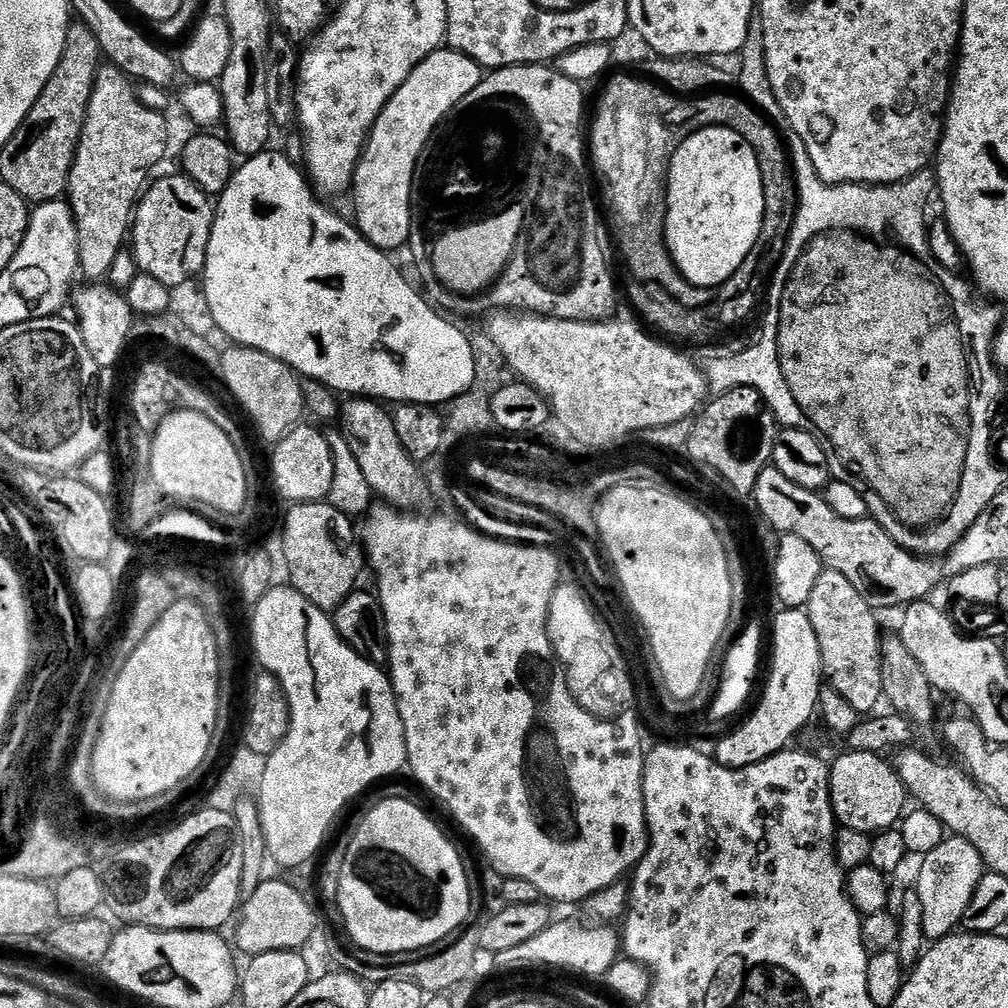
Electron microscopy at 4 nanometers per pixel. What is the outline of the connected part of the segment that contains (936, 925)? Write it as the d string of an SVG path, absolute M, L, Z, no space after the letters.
M949 835L941 844L934 846L919 861L920 873L916 876L914 887L922 900L922 922L924 939L928 942L941 940L943 936L953 935L963 925L966 906L978 890L978 882L986 871L984 860L961 836Z

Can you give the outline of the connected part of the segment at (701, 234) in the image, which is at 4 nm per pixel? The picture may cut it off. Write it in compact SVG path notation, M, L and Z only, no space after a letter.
M704 128L695 132L678 150L668 171L668 213L664 243L678 270L695 288L716 290L737 275L764 228L762 170L756 152L742 134L729 128Z

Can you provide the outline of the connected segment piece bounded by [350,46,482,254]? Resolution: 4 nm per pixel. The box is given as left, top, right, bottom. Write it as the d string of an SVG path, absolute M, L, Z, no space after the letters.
M451 46L441 47L413 70L378 114L356 167L350 197L356 203L356 227L381 252L395 253L395 248L413 239L414 185L420 156L446 114L459 108L481 79L481 61Z

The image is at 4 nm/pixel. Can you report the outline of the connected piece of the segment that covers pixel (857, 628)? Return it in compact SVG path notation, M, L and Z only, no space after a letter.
M825 568L820 573L818 583L814 585L814 590L810 593L806 611L810 618L810 626L814 626L814 634L818 634L818 650L822 654L827 683L838 694L842 694L842 698L846 698L846 702L850 702L850 706L854 706L856 712L875 713L877 711L875 708L882 704L884 695L882 654L880 653L882 631L880 632L880 624L876 621L877 613L866 602L866 598L862 598L862 594L854 590L854 585L833 568Z

